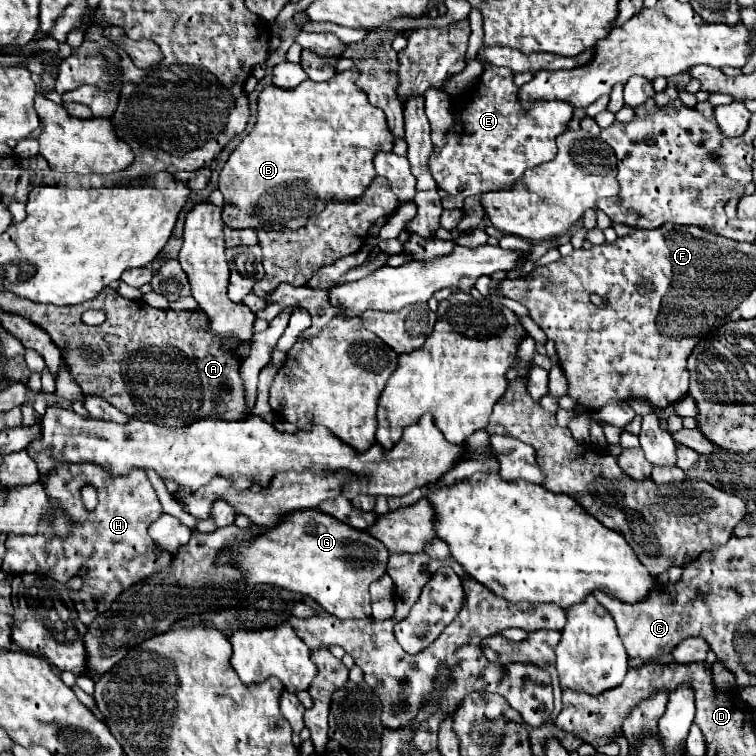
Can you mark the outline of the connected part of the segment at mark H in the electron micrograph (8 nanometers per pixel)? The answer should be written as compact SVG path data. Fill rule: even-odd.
M92 464L58 466L44 480L44 486L48 498L68 510L70 518L78 520L82 526L64 538L50 534L50 528L44 522L40 524L44 528L38 528L36 536L8 534L2 570L10 574L40 572L58 582L68 582L82 566L86 566L88 570L82 578L84 588L72 594L78 618L86 626L90 626L98 614L108 610L124 590L148 580L154 572L170 568L172 556L168 556L168 552L160 552L146 532L148 526L160 518L162 504L144 470L132 470L128 476L110 476L108 470ZM84 484L92 484L98 490L98 506L92 512L84 508L80 498Z

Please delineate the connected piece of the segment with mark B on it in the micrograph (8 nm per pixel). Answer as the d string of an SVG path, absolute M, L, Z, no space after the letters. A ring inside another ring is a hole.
M352 68L337 73L334 84L304 80L294 90L266 86L260 92L254 130L236 146L236 150L220 170L218 186L224 194L222 220L228 228L252 228L256 232L298 230L314 214L320 214L330 200L348 200L362 196L370 180L376 176L372 166L374 154L378 150L392 150L394 138L380 108L372 106L368 100L354 100L356 96L364 96L364 92L356 86L357 78L358 70Z

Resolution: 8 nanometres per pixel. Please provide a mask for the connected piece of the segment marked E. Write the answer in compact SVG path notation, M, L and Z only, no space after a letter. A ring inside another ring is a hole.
M484 66L468 102L454 110L454 124L446 146L430 156L430 172L450 196L476 196L510 188L526 170L554 158L554 140L566 130L572 106L566 102L538 102L528 112L518 104L518 86L508 68Z

